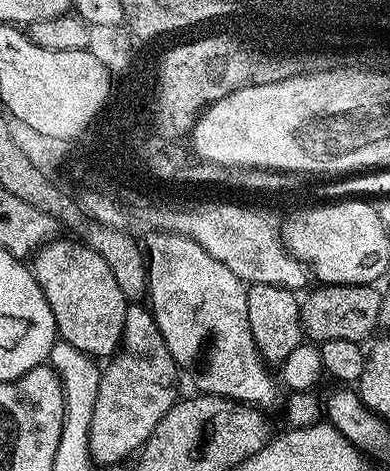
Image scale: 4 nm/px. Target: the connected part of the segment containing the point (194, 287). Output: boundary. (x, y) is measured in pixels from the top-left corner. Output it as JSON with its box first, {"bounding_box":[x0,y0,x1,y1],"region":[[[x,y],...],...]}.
{"bounding_box":[145,233,281,410],"region":[[[149,233],[147,241],[145,240],[149,308],[176,365],[186,376],[188,373],[195,380],[195,385],[199,388],[196,390],[200,394],[227,397],[230,401],[239,401],[243,405],[270,410],[270,405],[278,399],[281,389],[268,362],[259,354],[253,331],[249,329],[248,286],[193,239],[175,233]]]}

